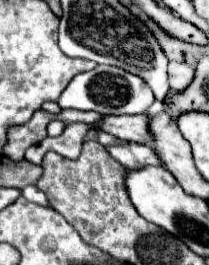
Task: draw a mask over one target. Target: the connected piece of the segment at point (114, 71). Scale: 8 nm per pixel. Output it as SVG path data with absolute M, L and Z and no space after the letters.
M97 65L93 71L79 73L67 89L59 97L61 109L81 109L81 111L97 111L101 115L127 115L127 113L145 113L153 103L153 91L147 87L147 83L131 75L119 67L111 65Z

